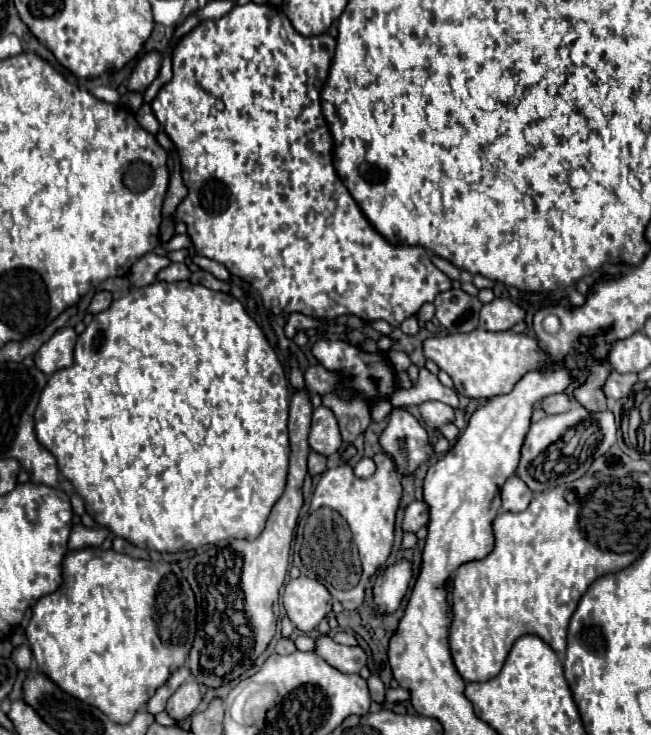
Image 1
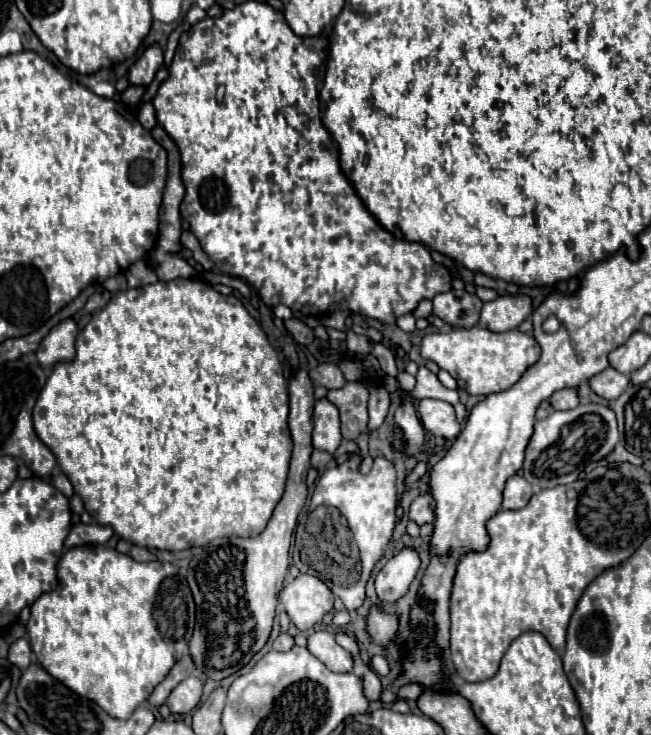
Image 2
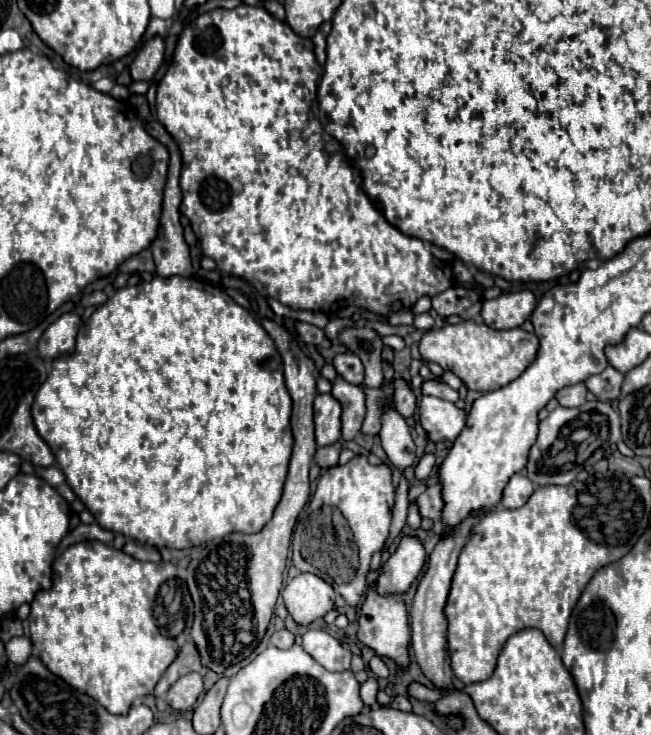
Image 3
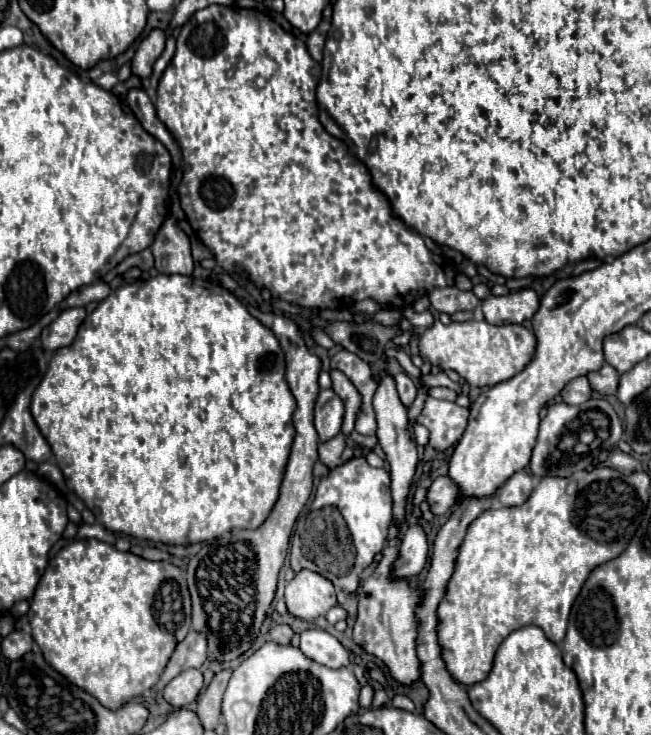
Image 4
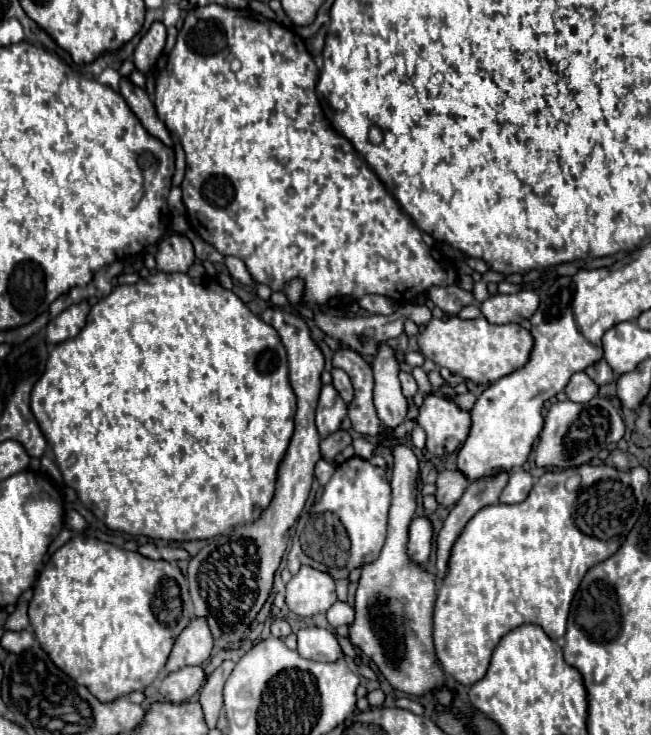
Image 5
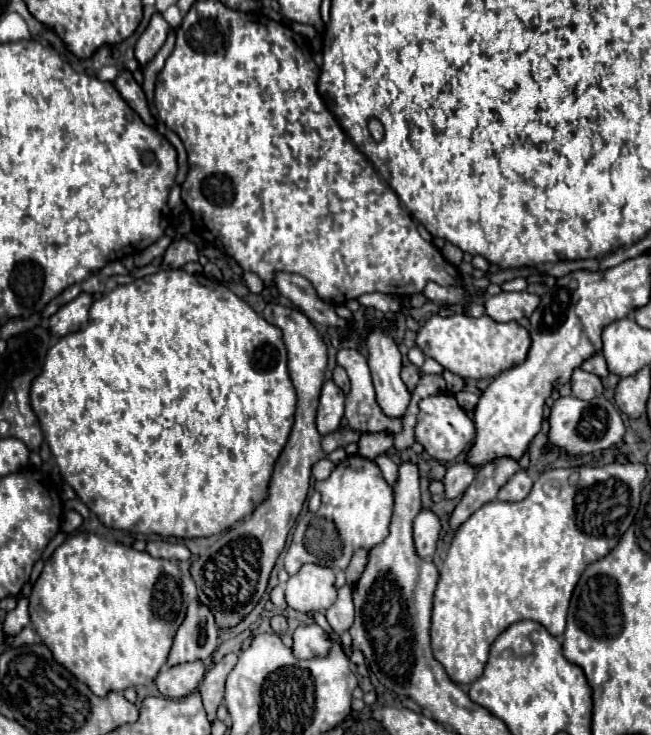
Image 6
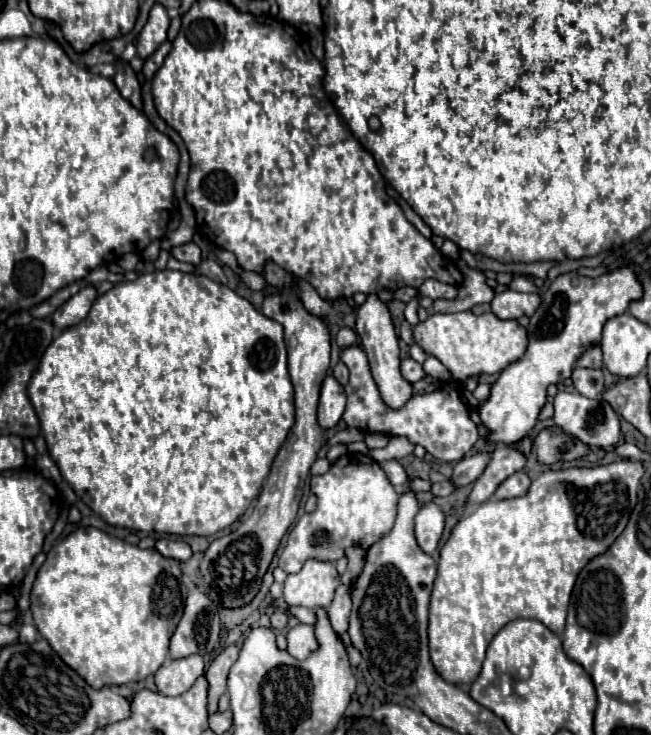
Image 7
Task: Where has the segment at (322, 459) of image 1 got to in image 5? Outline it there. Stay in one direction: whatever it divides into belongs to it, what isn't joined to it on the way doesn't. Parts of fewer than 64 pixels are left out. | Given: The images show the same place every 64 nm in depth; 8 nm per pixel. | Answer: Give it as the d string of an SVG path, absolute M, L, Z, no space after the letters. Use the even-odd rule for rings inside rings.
M338 430L326 438L322 438L320 442L320 452L322 452L322 458L330 464L334 464L334 458L352 442L352 436L344 430Z

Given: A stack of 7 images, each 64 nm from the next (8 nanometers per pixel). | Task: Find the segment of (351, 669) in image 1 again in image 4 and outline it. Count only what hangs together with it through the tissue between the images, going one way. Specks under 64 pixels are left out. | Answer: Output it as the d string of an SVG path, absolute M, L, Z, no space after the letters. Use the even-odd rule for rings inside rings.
M310 628L300 634L300 650L328 668L344 668L350 664L350 652L332 634L320 628Z

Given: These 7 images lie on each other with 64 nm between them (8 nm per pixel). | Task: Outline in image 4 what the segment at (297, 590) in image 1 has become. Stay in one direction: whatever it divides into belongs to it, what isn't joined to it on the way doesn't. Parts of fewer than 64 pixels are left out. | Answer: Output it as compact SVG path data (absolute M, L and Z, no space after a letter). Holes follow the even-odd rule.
M312 570L298 572L286 584L288 612L300 620L314 620L336 606L336 590L330 580Z

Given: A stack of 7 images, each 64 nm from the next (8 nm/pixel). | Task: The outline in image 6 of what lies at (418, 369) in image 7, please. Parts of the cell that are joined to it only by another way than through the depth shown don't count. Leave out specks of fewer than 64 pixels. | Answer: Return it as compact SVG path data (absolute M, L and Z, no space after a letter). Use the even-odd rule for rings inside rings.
M404 366L402 368L402 382L406 384L406 388L408 388L408 392L414 392L414 388L416 388L416 384L418 384L418 368L416 366Z

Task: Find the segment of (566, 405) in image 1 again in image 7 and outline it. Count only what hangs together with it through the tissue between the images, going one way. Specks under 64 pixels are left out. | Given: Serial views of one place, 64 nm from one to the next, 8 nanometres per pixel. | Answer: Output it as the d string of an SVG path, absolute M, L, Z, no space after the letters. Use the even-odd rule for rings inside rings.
M574 368L572 372L572 384L578 394L586 398L600 398L604 392L604 378L602 370L586 370L586 368Z

